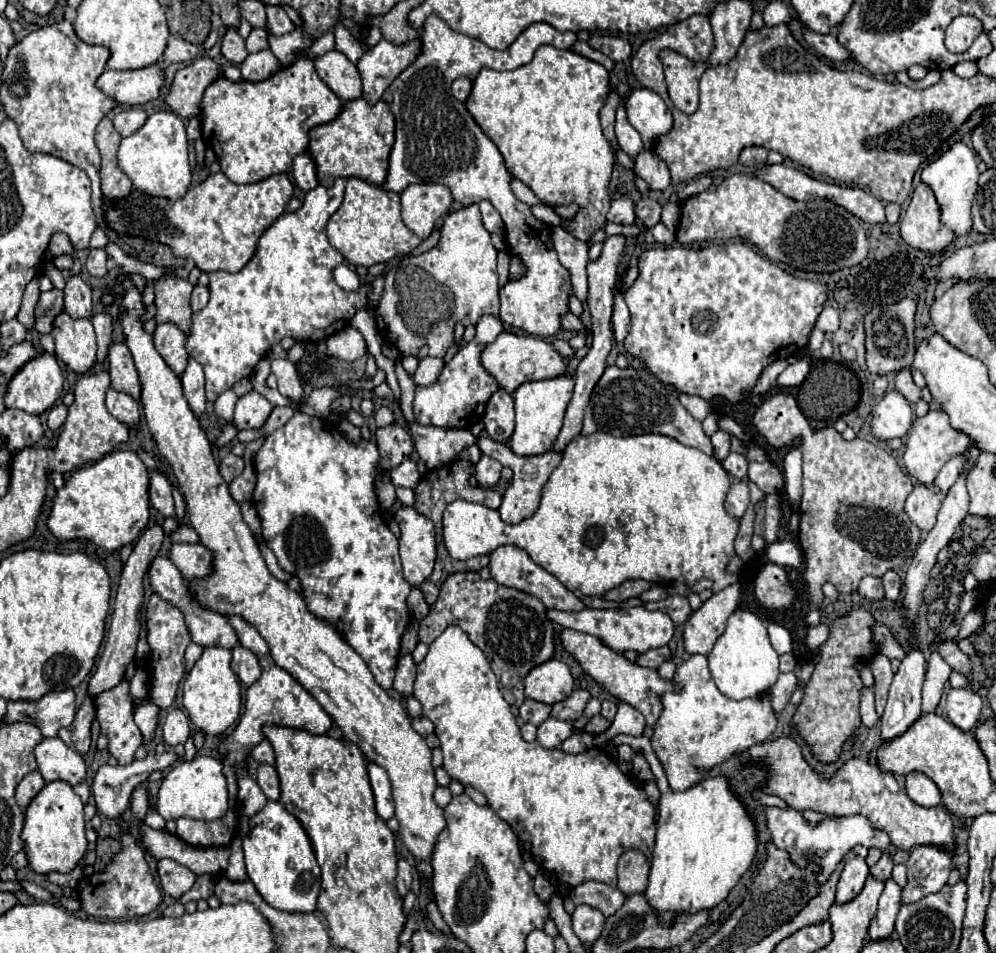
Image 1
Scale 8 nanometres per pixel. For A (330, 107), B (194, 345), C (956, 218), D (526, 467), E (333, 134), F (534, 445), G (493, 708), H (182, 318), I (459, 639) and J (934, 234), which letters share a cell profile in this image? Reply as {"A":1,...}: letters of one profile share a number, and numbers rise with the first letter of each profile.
{"A":1,"B":2,"C":3,"D":4,"E":5,"F":6,"G":7,"H":8,"I":7,"J":9}

